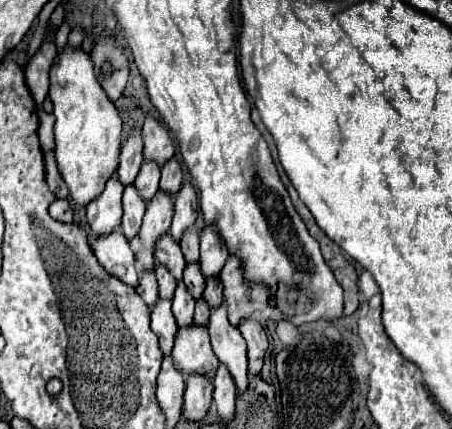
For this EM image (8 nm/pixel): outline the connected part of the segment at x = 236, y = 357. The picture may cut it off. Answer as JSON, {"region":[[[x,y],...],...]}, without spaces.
{"region":[[[226,304],[212,310],[208,332],[210,332],[210,338],[212,338],[214,354],[230,370],[230,376],[236,384],[236,392],[242,394],[248,388],[246,340],[240,334],[240,330],[228,322]]]}

